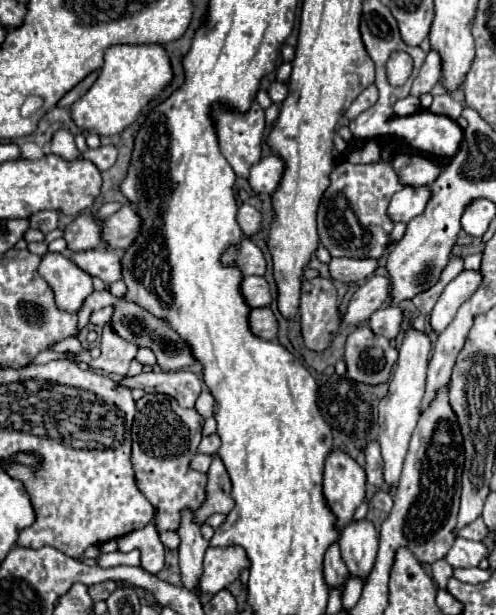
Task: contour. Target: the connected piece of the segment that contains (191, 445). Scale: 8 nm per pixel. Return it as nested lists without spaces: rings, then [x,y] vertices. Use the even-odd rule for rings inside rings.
[[[145,394],[137,402],[133,420],[133,454],[131,464],[135,470],[141,494],[157,510],[153,516],[157,532],[177,530],[183,510],[197,510],[207,500],[207,474],[187,468],[187,462],[197,454],[201,442],[203,418],[193,408],[183,408],[167,394]]]

